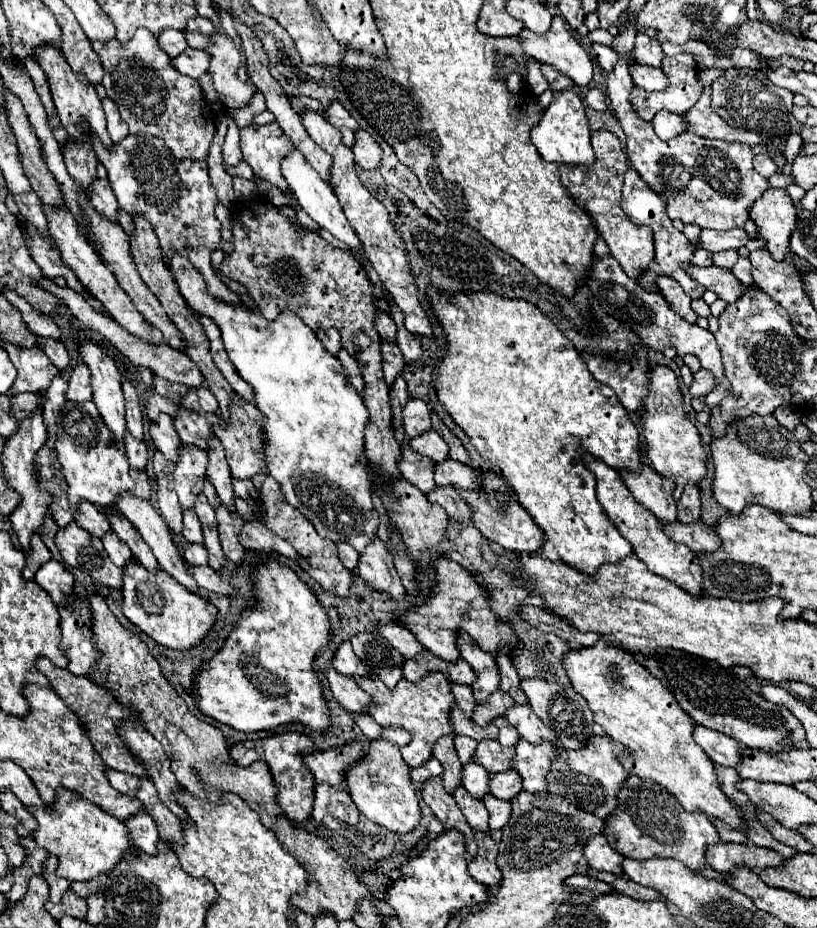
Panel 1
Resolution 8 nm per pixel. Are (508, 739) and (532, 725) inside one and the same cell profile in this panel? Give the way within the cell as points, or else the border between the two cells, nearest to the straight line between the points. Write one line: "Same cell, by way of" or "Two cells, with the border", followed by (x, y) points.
Two cells, with the border (505, 717), (506, 720), (510, 724), (512, 724), (514, 728), (516, 728), (517, 733), (520, 733), (521, 739)

